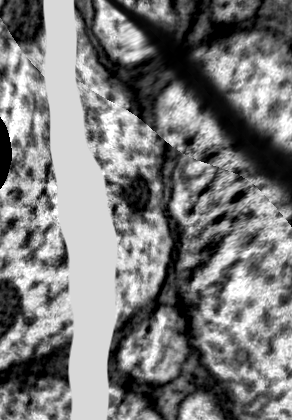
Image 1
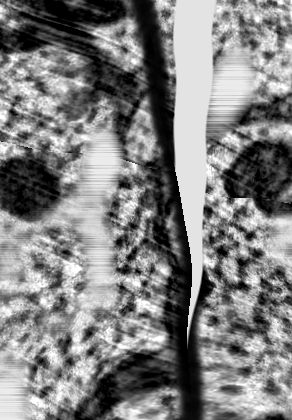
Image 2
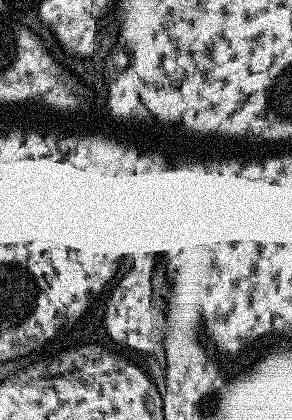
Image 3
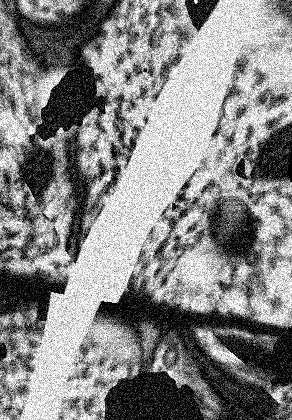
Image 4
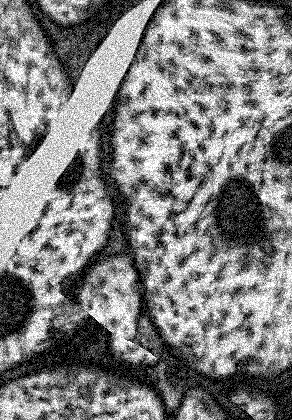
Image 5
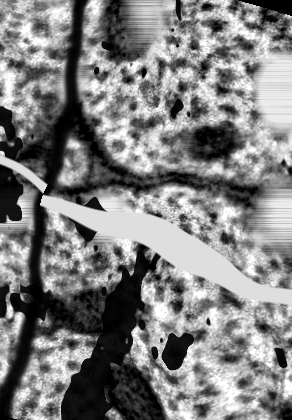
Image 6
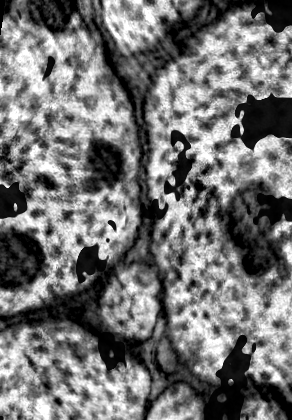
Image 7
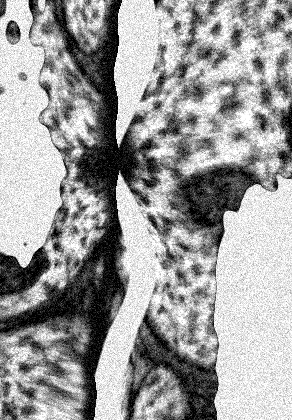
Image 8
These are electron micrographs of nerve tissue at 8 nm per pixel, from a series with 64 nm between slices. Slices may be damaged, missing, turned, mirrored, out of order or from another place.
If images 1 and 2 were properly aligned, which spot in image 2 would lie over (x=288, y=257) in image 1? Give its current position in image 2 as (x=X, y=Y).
(x=66, y=194)

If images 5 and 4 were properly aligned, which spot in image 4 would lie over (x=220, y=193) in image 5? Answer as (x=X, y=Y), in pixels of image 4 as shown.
(x=210, y=206)

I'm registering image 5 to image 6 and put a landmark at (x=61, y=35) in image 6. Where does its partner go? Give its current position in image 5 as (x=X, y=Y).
(x=21, y=394)

